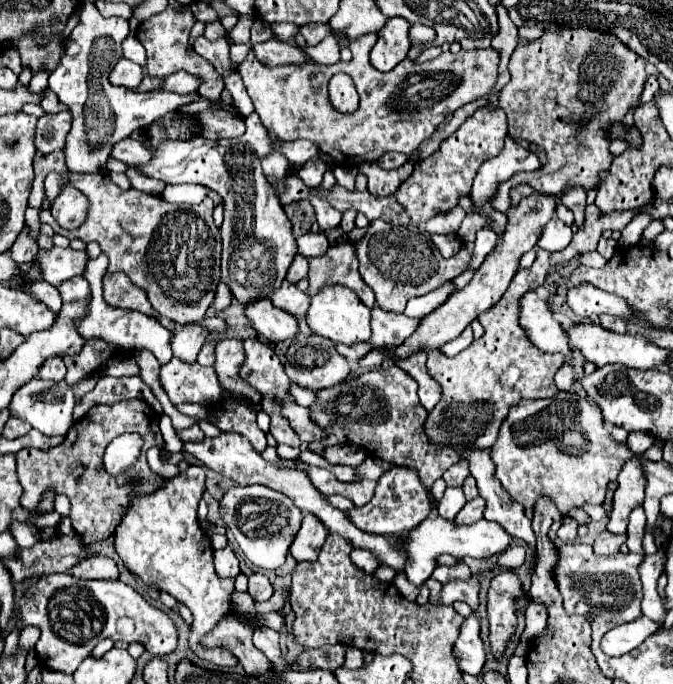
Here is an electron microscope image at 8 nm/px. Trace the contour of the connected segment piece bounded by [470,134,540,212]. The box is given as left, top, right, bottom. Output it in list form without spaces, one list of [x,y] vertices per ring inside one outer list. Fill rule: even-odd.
[[[506,134],[504,150],[492,160],[486,160],[486,164],[482,164],[482,168],[474,178],[474,186],[470,192],[472,212],[480,212],[484,206],[488,206],[490,200],[496,196],[498,186],[506,182],[510,176],[522,170],[538,170],[538,168],[540,168],[538,156],[528,148],[520,146],[510,134]]]

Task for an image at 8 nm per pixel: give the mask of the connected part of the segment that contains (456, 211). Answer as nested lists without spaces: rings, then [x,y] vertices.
[[[456,206],[456,208],[452,208],[448,214],[438,214],[438,216],[430,218],[428,224],[426,224],[426,230],[428,230],[430,234],[432,234],[432,232],[436,232],[436,234],[458,232],[458,228],[460,228],[460,224],[462,224],[464,218],[466,218],[466,212],[464,212],[460,206]]]

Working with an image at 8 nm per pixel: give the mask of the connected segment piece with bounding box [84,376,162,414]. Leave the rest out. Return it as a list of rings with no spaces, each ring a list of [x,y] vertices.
[[[102,376],[92,392],[86,394],[86,408],[92,408],[96,404],[116,404],[128,398],[142,398],[146,400],[158,414],[162,414],[162,406],[152,394],[152,390],[136,376],[132,378],[114,378],[114,376]]]

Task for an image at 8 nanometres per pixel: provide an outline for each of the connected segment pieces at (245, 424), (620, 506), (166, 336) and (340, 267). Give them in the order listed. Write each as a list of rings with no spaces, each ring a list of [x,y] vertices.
[[[226,400],[222,404],[216,404],[212,408],[212,414],[214,414],[212,424],[218,426],[220,430],[242,434],[258,452],[266,448],[266,436],[256,424],[256,412],[250,410],[244,402]]]
[[[632,460],[622,468],[618,476],[618,488],[613,497],[613,511],[608,522],[608,530],[612,534],[626,534],[629,514],[638,506],[642,506],[645,498],[646,480],[642,476],[642,468]]]
[[[100,254],[96,260],[90,260],[88,268],[86,268],[86,280],[92,286],[92,302],[88,306],[88,314],[80,320],[76,320],[76,330],[84,340],[104,340],[108,344],[114,344],[122,350],[134,352],[134,350],[150,350],[160,364],[170,362],[172,358],[172,350],[170,350],[170,340],[172,340],[172,332],[168,328],[164,328],[160,324],[158,318],[154,316],[146,316],[138,310],[126,310],[126,308],[116,308],[110,306],[104,300],[102,288],[100,288],[100,276],[106,274],[106,266],[108,266],[108,256]]]
[[[342,242],[338,246],[330,246],[324,256],[310,258],[310,274],[308,274],[308,296],[318,294],[324,286],[346,286],[358,294],[358,298],[368,304],[368,308],[376,306],[374,292],[364,284],[358,274],[358,262],[354,260],[352,242]]]

